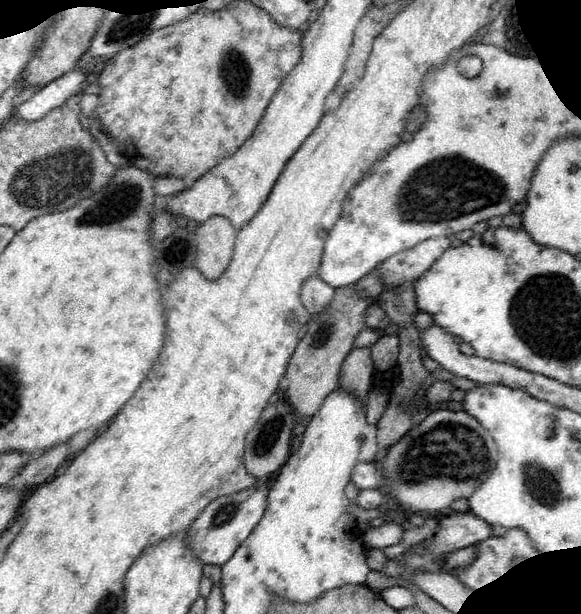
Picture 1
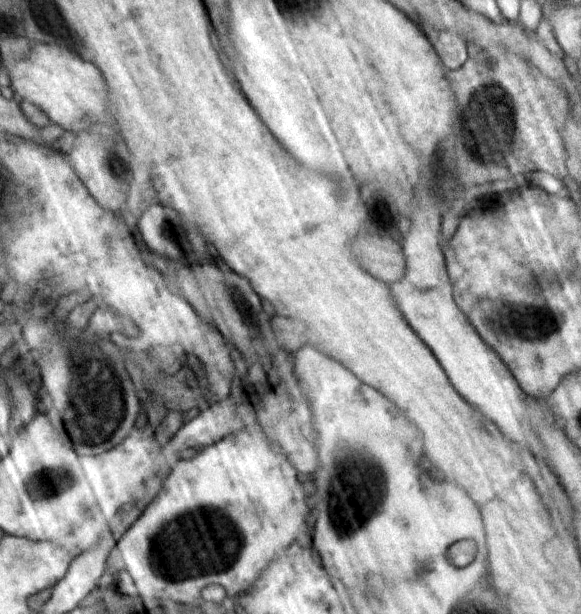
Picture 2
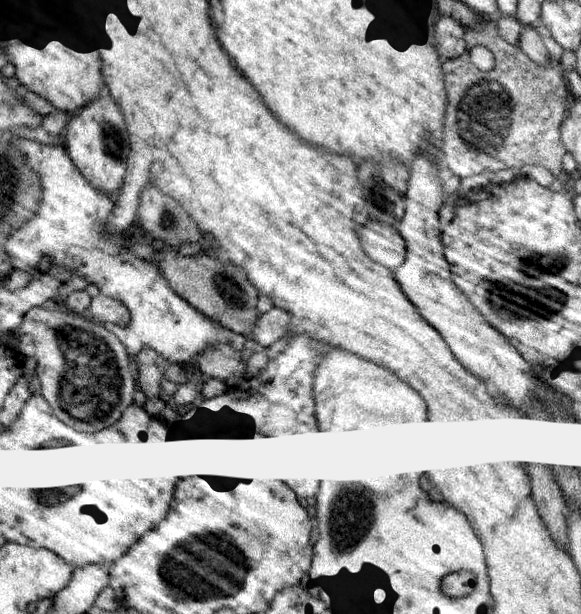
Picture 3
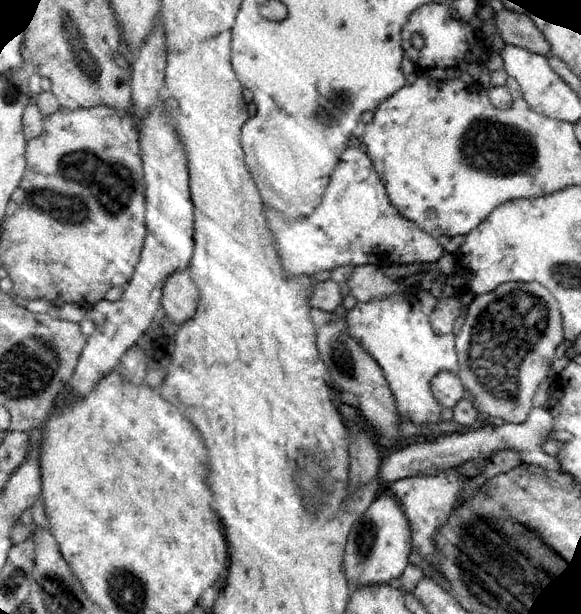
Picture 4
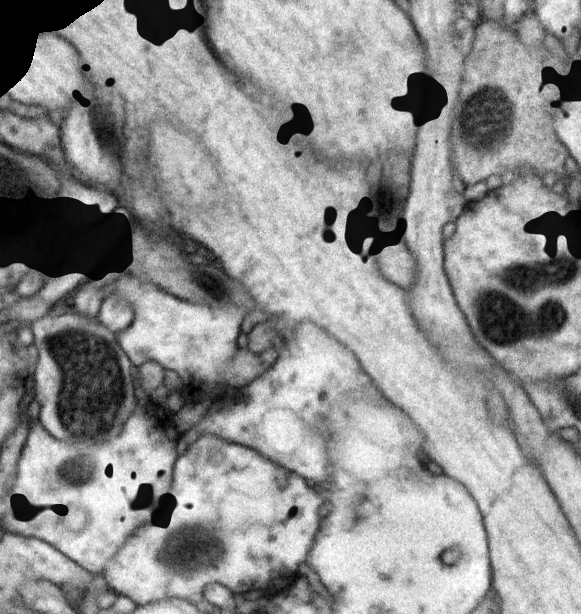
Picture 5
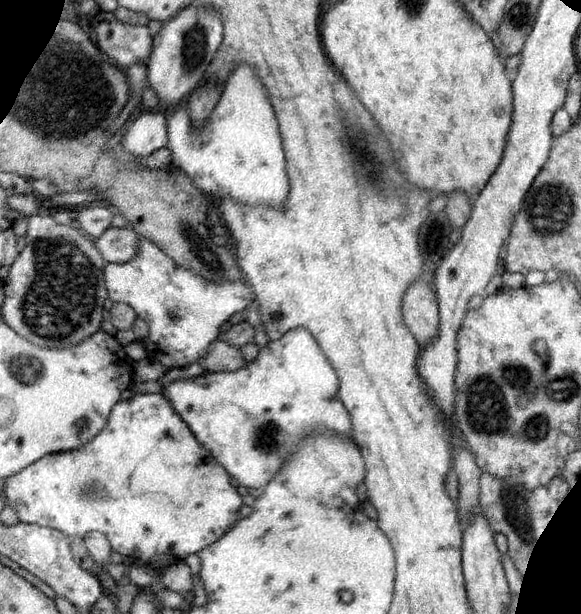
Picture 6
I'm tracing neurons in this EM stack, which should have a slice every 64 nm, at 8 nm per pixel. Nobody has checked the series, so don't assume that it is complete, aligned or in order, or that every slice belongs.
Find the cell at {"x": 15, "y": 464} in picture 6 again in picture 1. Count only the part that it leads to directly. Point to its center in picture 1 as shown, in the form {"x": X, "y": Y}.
{"x": 545, "y": 480}

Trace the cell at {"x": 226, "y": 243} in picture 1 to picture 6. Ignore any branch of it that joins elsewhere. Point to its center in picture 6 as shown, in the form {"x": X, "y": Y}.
{"x": 421, "y": 306}

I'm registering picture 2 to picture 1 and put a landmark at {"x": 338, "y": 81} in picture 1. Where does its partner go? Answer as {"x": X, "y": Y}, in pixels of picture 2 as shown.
{"x": 492, "y": 423}

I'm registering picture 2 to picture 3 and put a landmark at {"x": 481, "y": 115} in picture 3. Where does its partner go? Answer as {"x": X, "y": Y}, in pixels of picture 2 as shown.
{"x": 484, "y": 122}

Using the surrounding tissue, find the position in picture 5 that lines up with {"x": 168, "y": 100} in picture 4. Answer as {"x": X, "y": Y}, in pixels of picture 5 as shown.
{"x": 501, "y": 423}

